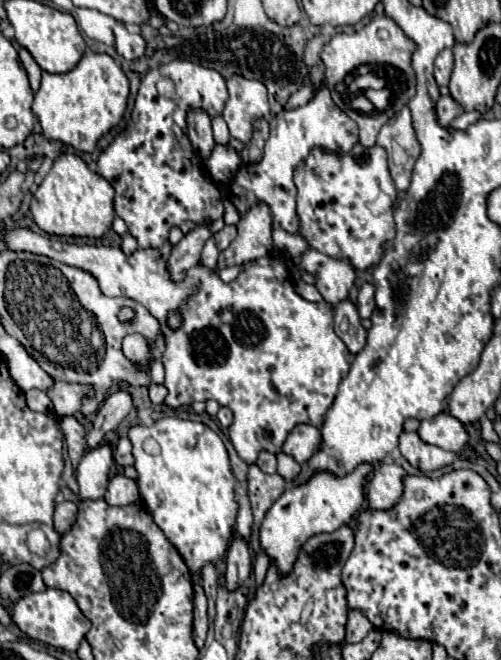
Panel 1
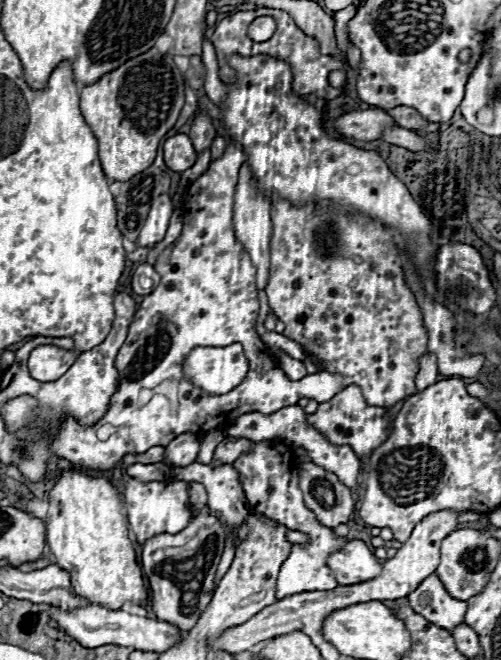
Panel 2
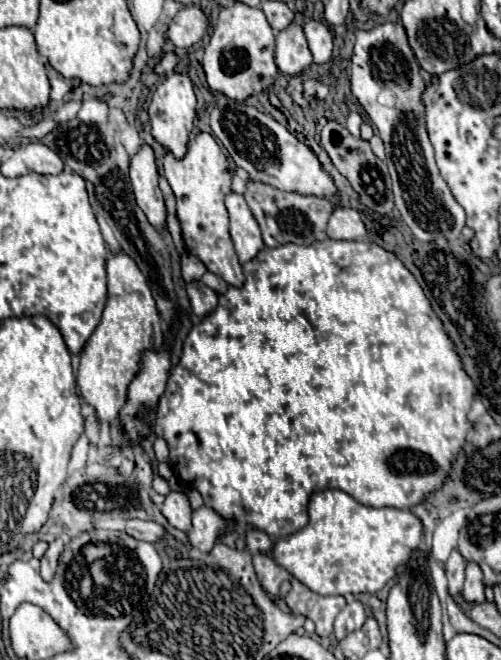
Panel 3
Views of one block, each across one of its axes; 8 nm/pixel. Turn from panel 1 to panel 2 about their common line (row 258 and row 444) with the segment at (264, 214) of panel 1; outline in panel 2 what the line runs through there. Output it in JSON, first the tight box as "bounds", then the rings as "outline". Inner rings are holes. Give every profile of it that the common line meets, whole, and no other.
{"bounds":[210,438,256,466],"outline":[[[226,438],[224,442],[220,442],[214,450],[214,458],[210,462],[210,466],[220,466],[220,464],[232,464],[238,456],[242,456],[244,452],[250,452],[250,448],[256,442],[250,440],[236,440],[236,438]]]}

